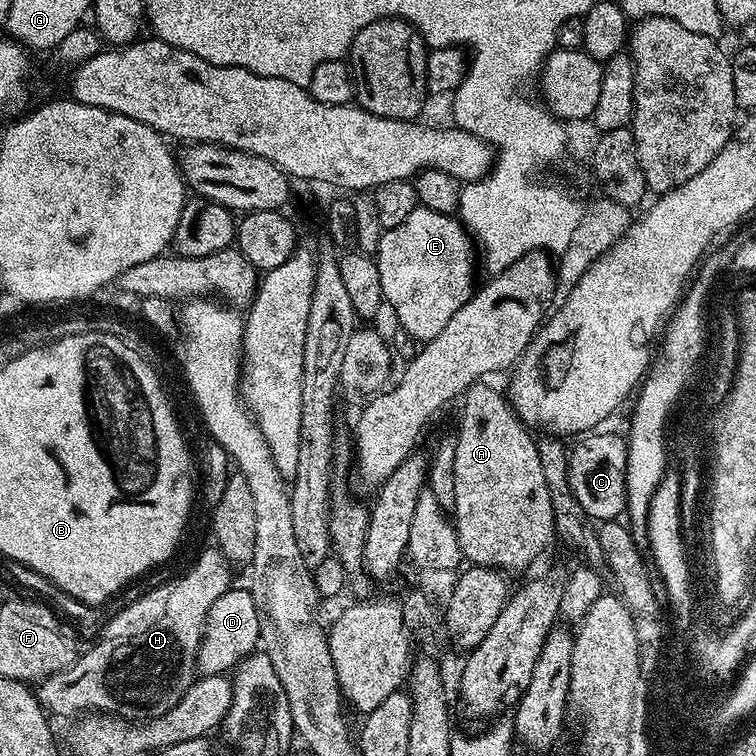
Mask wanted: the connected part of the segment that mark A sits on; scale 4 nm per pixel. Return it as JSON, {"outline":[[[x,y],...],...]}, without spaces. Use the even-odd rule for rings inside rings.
{"outline":[[[481,382],[472,385],[462,397],[464,405],[460,408],[460,429],[454,432],[456,449],[454,450],[454,527],[456,529],[456,544],[462,555],[468,559],[467,563],[472,566],[482,568],[499,568],[505,573],[520,572],[523,568],[528,568],[548,547],[551,546],[552,540],[557,539],[556,523],[554,522],[554,510],[550,506],[550,490],[546,490],[546,478],[542,474],[542,462],[538,458],[536,449],[538,440],[534,435],[531,436],[529,429],[521,423],[516,412],[513,411],[512,405],[508,403],[503,391],[495,392],[491,388],[491,383]]]}

